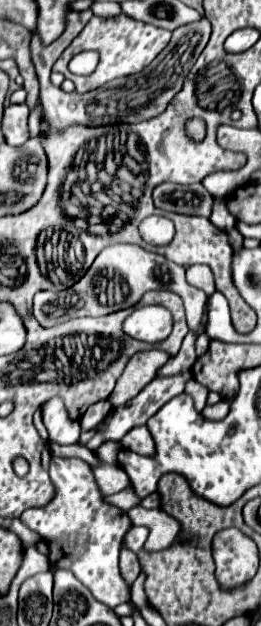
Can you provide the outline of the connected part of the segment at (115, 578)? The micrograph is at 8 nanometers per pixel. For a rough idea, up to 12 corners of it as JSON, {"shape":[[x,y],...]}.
{"shape":[[52,458],[56,496],[20,520],[96,600],[130,600],[118,556],[132,522],[90,464]]}

